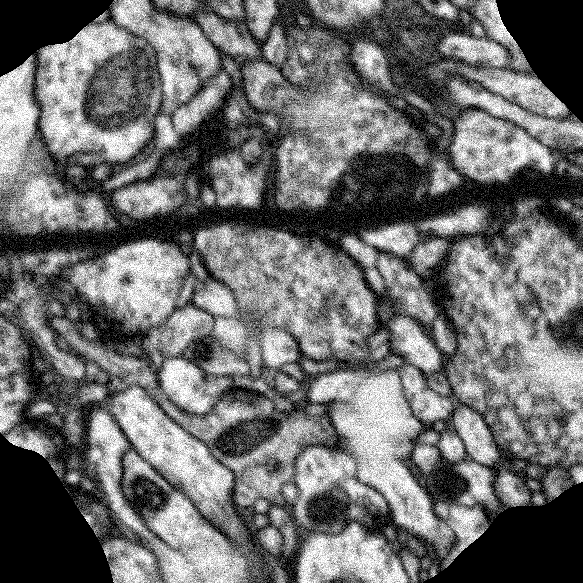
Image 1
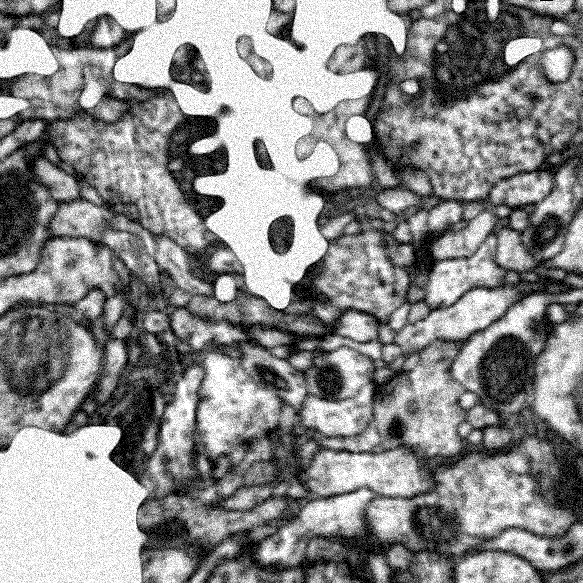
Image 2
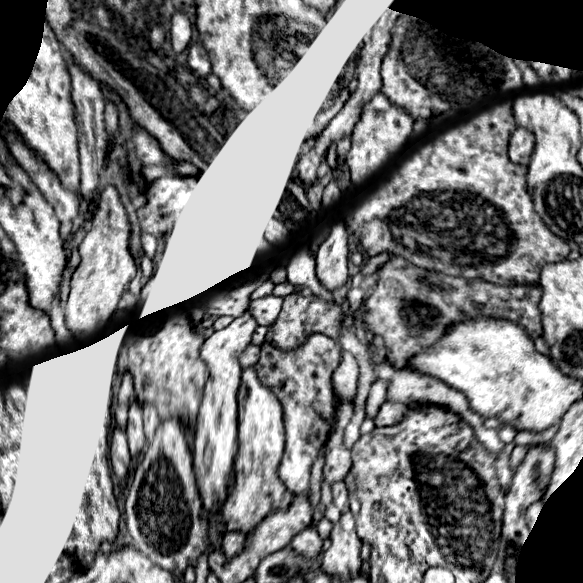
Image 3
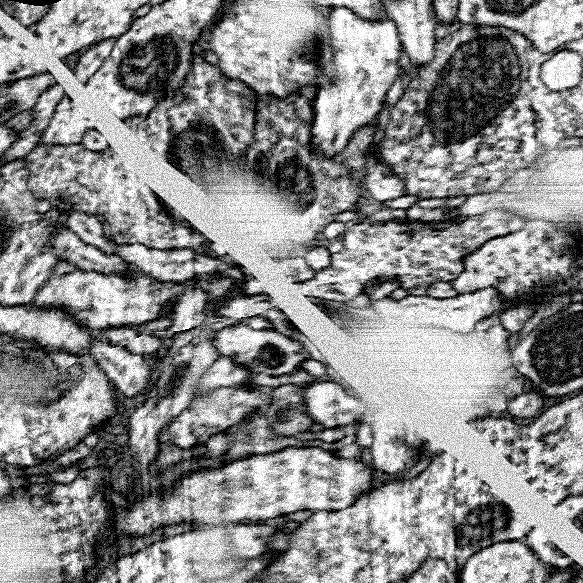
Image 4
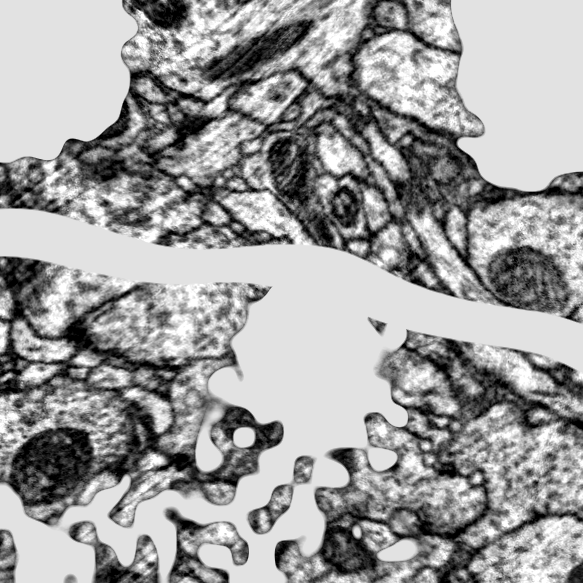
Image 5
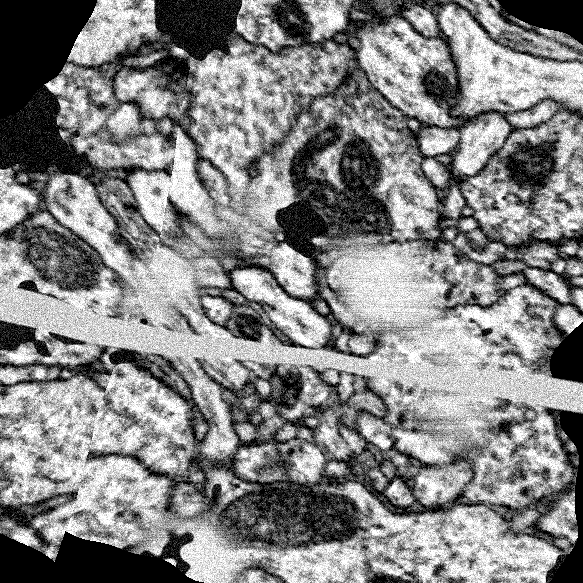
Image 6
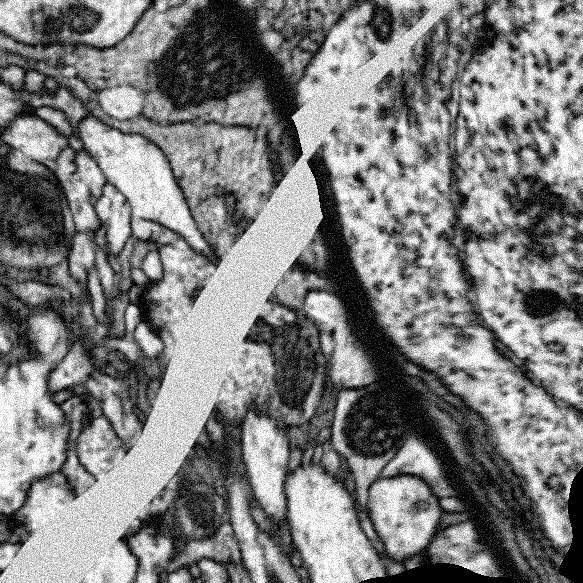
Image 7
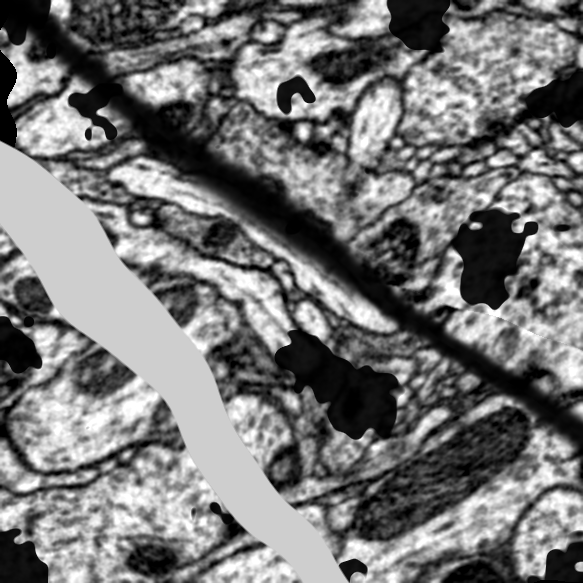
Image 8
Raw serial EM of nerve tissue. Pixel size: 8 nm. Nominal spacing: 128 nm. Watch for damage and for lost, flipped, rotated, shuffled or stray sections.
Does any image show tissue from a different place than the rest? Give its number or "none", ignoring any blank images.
7

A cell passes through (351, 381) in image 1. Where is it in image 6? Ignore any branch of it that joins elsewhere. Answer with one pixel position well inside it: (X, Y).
(362, 345)

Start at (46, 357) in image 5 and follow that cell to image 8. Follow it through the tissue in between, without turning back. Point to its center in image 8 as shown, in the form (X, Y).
(537, 162)

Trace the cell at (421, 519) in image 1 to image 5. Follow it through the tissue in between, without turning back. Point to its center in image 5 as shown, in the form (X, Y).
(257, 210)

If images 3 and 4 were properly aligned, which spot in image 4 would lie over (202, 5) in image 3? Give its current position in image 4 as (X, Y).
(28, 457)

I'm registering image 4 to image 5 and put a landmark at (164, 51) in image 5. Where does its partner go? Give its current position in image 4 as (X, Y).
(509, 453)

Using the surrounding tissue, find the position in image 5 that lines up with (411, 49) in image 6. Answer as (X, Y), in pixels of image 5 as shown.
(210, 535)

